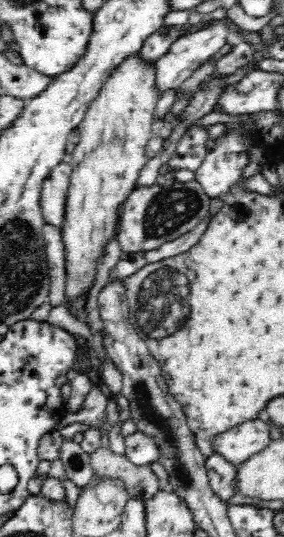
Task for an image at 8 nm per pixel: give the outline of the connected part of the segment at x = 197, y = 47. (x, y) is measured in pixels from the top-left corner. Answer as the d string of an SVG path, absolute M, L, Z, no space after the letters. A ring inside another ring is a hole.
M220 20L197 32L181 35L181 37L177 38L170 45L169 51L152 65L154 69L153 87L158 97L165 95L167 91L179 89L205 61L211 59L211 56L215 55L225 45L228 33L225 21Z

